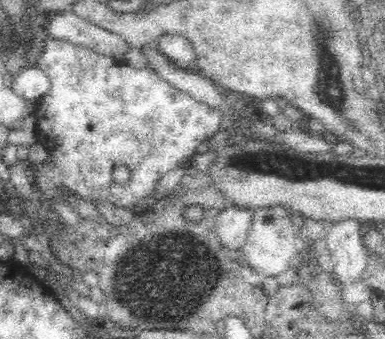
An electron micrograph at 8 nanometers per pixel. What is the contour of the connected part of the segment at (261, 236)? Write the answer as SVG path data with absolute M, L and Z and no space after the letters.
M282 207L265 208L253 213L251 227L249 228L246 245L237 253L237 258L243 258L256 274L264 276L278 276L290 266L290 260L294 258L294 247L296 246L297 228L287 216L286 209Z

